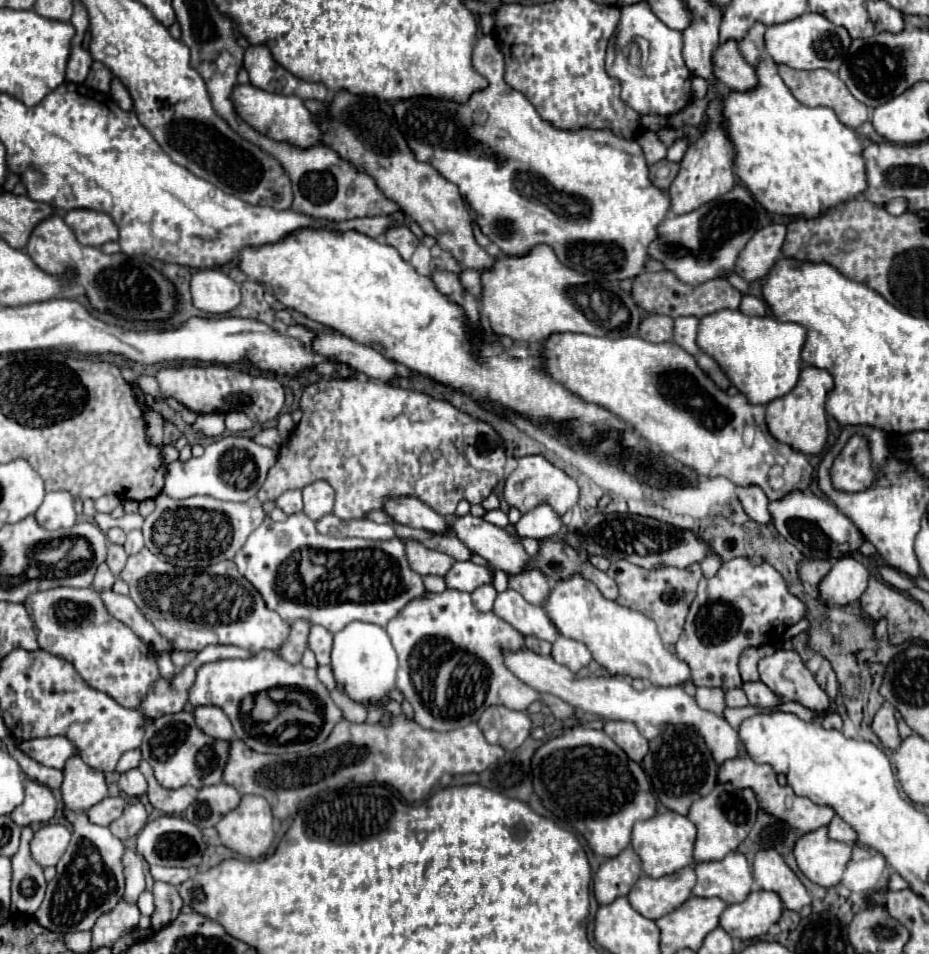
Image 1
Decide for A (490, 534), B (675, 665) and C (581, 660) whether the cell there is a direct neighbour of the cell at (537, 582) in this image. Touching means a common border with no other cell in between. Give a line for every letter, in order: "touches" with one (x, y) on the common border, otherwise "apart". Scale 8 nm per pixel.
A: touches (521, 572)
B: touches (548, 596)
C: apart

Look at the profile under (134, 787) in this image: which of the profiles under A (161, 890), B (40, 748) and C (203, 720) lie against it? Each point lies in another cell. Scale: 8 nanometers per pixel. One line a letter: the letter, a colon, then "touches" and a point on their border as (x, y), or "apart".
A: apart
B: apart
C: apart

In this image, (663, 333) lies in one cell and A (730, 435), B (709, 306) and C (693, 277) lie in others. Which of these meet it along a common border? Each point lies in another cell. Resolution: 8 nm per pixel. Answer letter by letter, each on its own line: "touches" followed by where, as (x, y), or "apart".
A: touches (654, 342)
B: touches (661, 314)
C: apart

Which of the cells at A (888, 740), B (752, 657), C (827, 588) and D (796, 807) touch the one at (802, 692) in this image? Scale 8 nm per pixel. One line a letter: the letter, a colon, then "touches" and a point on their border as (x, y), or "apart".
A: apart
B: touches (761, 659)
C: apart
D: apart

